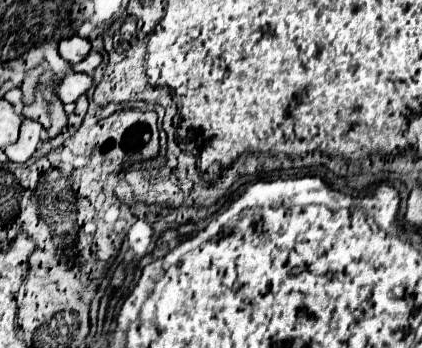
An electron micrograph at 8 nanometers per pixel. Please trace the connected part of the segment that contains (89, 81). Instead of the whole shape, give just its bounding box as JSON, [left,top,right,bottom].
[57,72,93,104]

